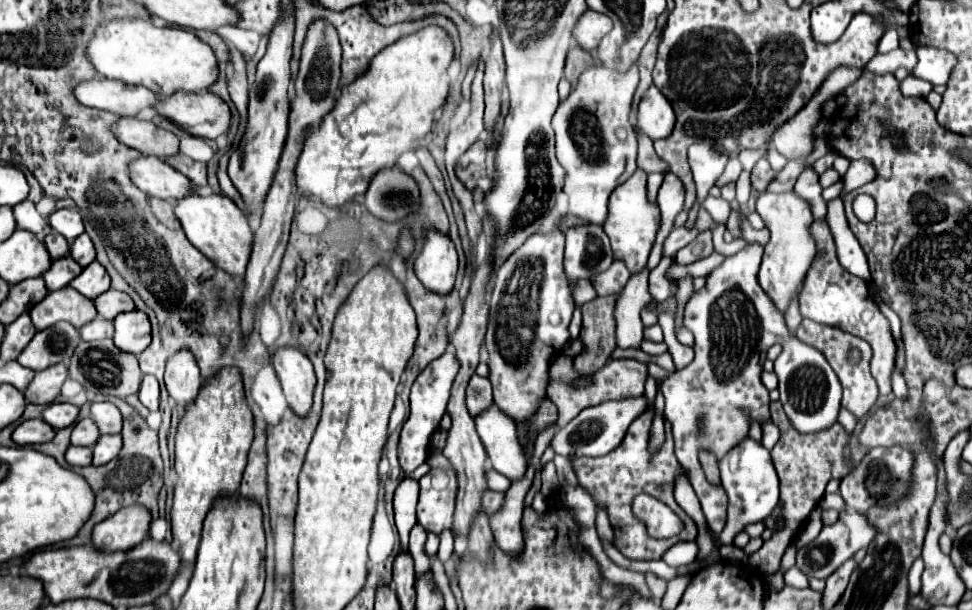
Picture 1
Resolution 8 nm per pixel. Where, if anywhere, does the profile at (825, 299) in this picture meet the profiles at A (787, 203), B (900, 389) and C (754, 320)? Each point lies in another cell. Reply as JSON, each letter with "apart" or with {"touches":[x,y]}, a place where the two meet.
{"A":{"touches":[816,247]},"B":{"touches":[891,380]},"C":"apart"}

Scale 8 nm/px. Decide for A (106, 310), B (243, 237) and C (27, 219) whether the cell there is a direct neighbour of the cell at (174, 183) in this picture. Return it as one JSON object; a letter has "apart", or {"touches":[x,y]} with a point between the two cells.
{"A":"apart","B":{"touches":[187,194]},"C":"apart"}

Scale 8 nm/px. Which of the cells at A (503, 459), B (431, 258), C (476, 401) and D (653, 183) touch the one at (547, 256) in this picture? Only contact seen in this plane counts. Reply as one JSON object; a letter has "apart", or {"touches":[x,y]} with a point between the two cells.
{"A":{"touches":[504,411]},"B":"apart","C":{"touches":[491,389]},"D":"apart"}

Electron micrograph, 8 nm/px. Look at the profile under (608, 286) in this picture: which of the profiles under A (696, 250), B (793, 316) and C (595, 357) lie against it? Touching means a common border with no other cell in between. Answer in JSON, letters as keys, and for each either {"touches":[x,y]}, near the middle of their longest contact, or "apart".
{"A":"apart","B":"apart","C":{"touches":[607,295]}}

